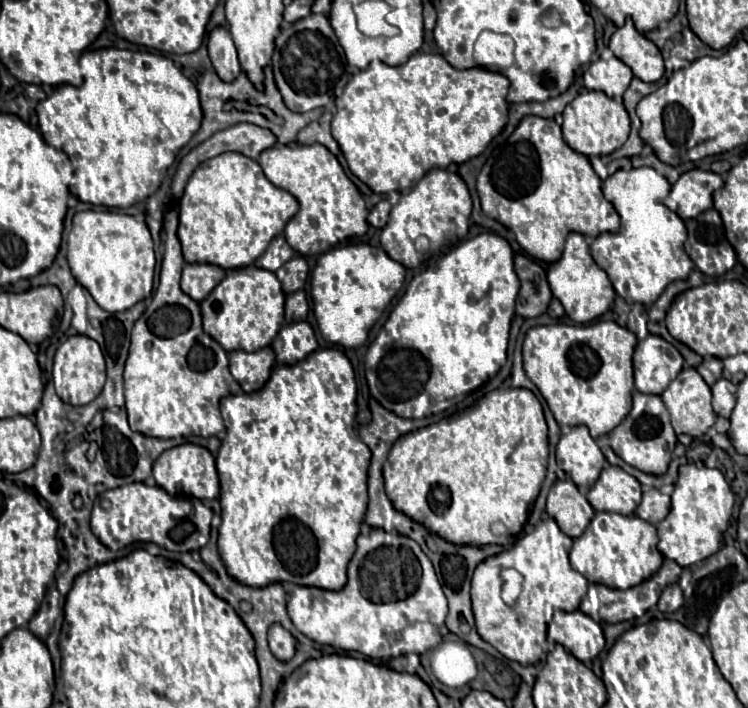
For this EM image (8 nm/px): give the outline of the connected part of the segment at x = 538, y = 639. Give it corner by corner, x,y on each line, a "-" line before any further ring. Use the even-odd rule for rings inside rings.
548,513
546,514
548,517
545,517
544,521
540,521
534,527
534,531
522,535
510,549
506,549
500,555
490,557
484,563
480,563
476,567
476,571
474,571
474,577
472,577
472,591
470,591
470,595
472,595
472,611
474,611
474,617
476,617
476,629
478,629
480,637
484,641
488,641
490,645
494,645
506,659
518,661
522,665
536,665
540,661
542,643
546,641
547,637
546,622
551,620
552,613
556,610
576,611
580,601
582,601
582,597
586,595
586,589
588,589
586,577
580,575
576,569
572,569
572,565
568,561
568,555
570,555
570,549
572,549
572,539
568,535
564,535
560,531
560,527
556,525
556,521
-
504,567
516,569
524,579
520,597
518,597
514,607
506,605
504,599
502,599
502,577
500,577
500,571

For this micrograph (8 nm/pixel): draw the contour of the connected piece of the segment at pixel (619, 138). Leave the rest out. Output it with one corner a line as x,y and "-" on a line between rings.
600,91
580,93
570,105
566,105
562,117
564,117
564,123
562,123
564,141
568,143
570,149
574,149
576,153
582,153
586,157
610,155
612,151
616,151
618,147
624,145
624,141
628,139
628,133
630,133
630,119
628,119
624,105
616,103
614,99
610,99
608,95
604,95

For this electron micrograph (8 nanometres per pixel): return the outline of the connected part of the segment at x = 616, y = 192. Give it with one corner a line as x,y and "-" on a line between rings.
638,167
630,171
616,171
604,185
604,197
620,215
618,233
598,235
590,249
596,265
604,269
612,287
626,303
652,305
668,283
688,279
694,261
684,251
686,227
684,221
664,205
670,193
670,183
652,167

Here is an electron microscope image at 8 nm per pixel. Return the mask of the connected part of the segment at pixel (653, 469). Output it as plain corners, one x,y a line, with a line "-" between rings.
634,391
634,405
628,417
618,425
610,435
610,447
618,457
622,457
628,465
650,473
650,475
664,475
668,471
672,451
676,447
678,439
670,425
670,413
664,407
662,399
658,395
644,395
640,391

